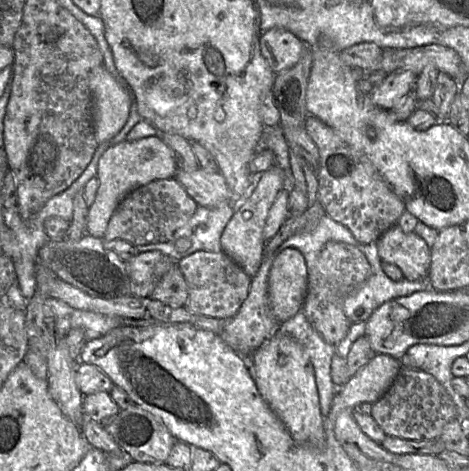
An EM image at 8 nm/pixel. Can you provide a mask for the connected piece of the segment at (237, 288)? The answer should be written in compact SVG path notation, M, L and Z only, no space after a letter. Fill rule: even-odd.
M197 251L181 259L178 268L188 289L188 298L183 306L191 313L229 319L237 314L249 294L252 279L223 251L218 253Z

